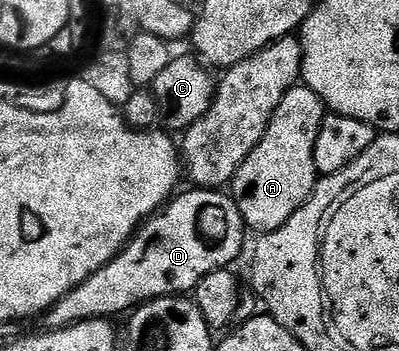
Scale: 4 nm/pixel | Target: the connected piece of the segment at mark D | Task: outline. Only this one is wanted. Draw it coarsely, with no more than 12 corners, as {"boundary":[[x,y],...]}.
{"boundary":[[191,187],[45,314],[115,319],[234,266],[234,196]]}

